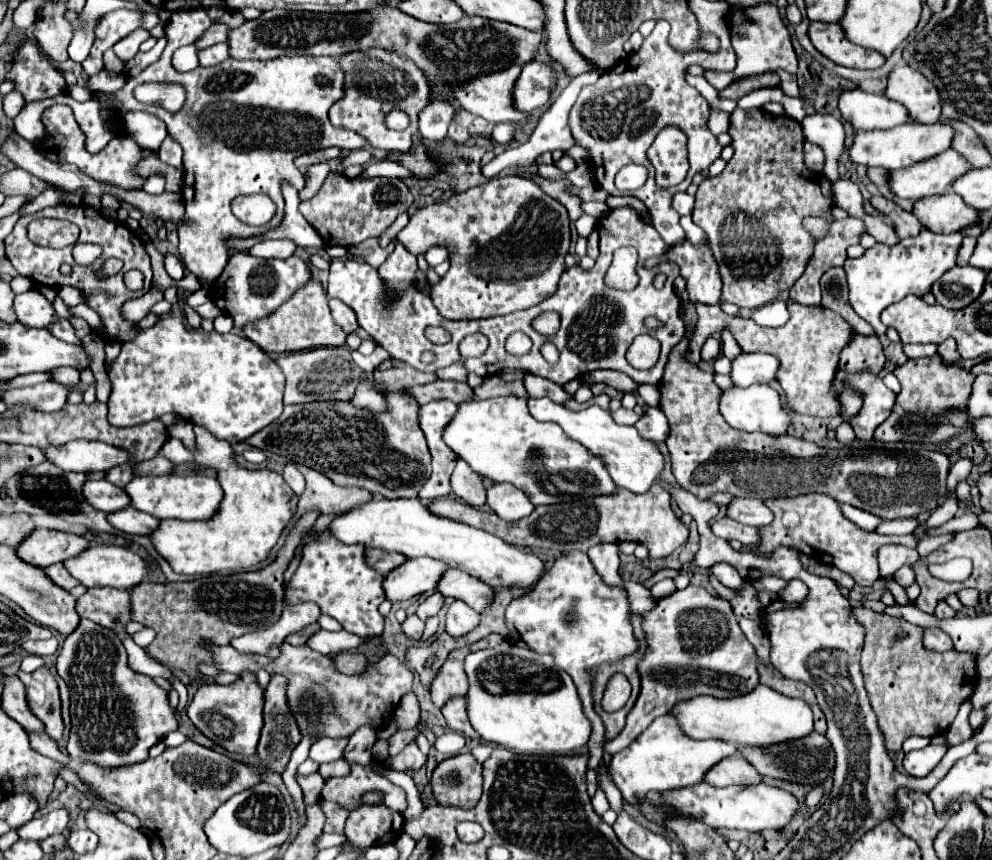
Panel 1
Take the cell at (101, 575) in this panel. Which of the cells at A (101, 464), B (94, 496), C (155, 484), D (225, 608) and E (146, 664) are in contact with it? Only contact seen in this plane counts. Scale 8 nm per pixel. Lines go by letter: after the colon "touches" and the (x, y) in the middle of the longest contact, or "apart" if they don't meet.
A: apart
B: apart
C: apart
D: touches (137, 584)
E: apart

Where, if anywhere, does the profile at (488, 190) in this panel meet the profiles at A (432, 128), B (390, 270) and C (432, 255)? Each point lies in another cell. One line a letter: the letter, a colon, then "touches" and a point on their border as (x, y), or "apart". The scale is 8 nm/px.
A: apart
B: touches (406, 248)
C: touches (439, 243)

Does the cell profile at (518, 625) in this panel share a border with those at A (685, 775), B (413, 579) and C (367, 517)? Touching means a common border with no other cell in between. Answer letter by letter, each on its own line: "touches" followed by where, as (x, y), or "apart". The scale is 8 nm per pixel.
A: apart
B: apart
C: touches (540, 577)

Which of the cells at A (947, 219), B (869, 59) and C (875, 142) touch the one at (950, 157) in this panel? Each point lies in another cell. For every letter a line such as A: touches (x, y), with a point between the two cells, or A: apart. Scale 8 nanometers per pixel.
A: touches (931, 195)
B: apart
C: touches (918, 161)

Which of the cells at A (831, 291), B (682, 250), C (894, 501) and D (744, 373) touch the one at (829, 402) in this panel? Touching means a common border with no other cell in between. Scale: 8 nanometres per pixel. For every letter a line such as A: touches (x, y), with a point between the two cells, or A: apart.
A: touches (840, 316)
B: touches (705, 303)
C: touches (692, 335)
D: touches (767, 353)

